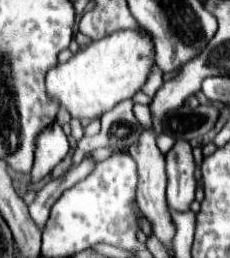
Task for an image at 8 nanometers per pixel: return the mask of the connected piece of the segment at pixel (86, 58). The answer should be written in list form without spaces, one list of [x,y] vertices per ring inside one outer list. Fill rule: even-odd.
[[[143,27],[127,31],[119,29],[99,41],[91,41],[67,63],[53,67],[47,73],[47,91],[71,113],[71,117],[99,119],[119,101],[131,99],[137,91],[141,91],[153,69],[153,63],[151,35]]]

